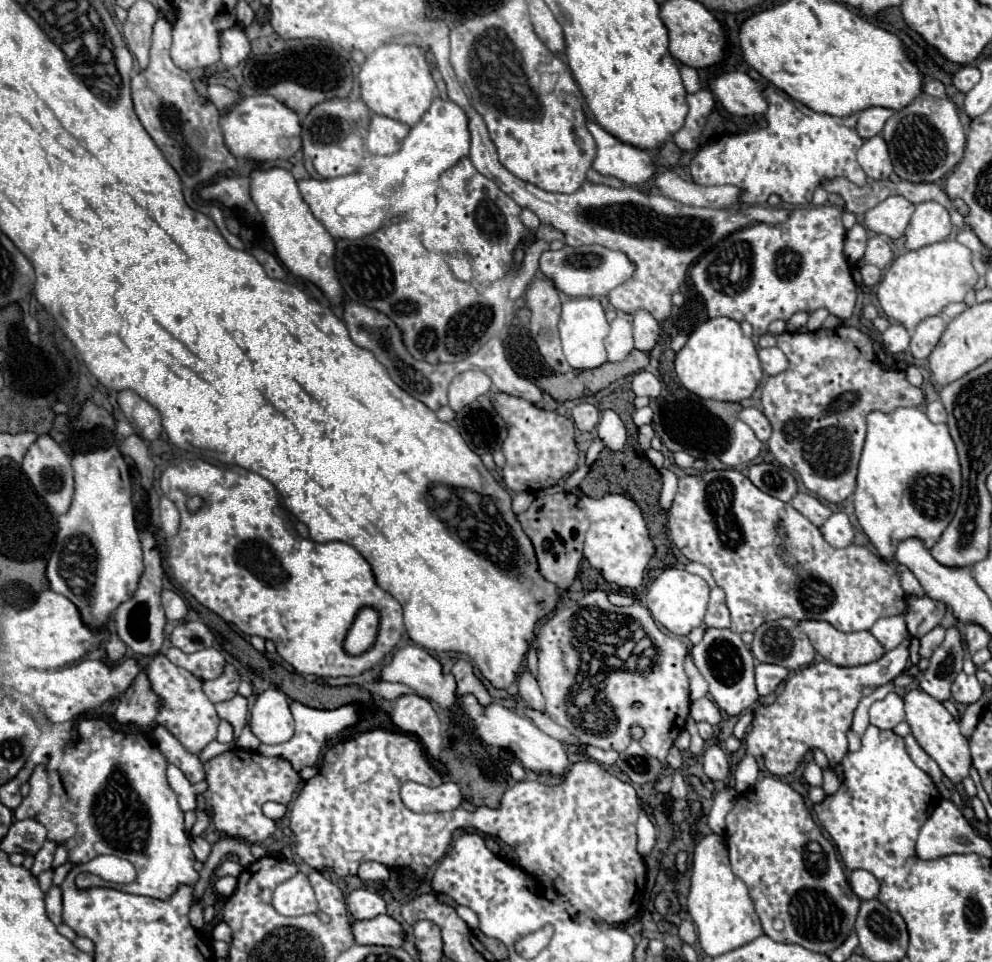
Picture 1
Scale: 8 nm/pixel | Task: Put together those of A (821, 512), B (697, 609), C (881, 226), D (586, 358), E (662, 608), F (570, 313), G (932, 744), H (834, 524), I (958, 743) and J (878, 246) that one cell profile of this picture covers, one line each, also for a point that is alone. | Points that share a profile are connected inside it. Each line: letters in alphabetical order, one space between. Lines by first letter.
A
B E
C
D F
G I
H
J

